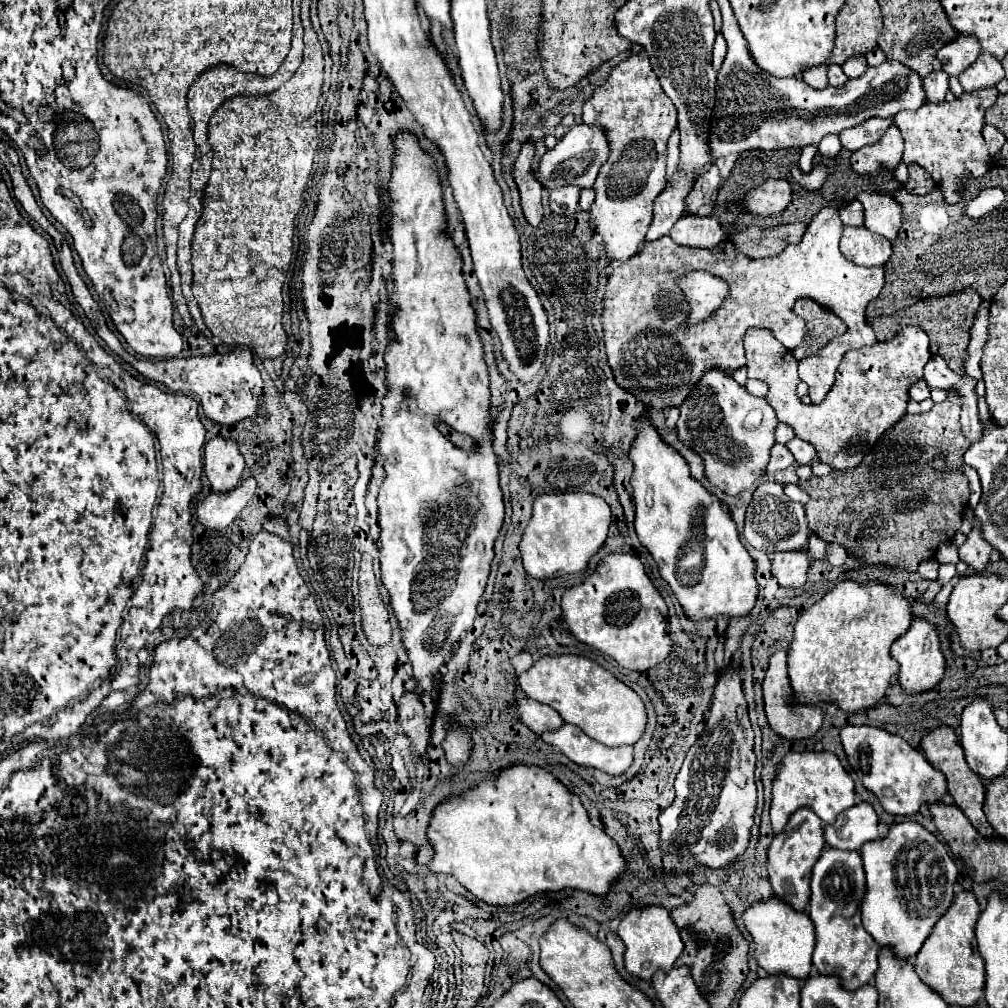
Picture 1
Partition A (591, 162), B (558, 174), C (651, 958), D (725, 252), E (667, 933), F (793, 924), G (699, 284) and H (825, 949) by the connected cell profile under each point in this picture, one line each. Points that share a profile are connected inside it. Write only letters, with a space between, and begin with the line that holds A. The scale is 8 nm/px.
A B
C E
D
F
G
H

